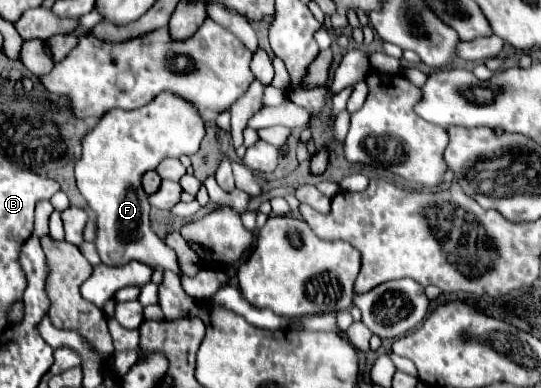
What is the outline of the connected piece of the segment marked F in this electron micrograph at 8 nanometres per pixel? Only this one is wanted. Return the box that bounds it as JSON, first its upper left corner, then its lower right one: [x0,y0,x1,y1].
[76,93,204,273]

